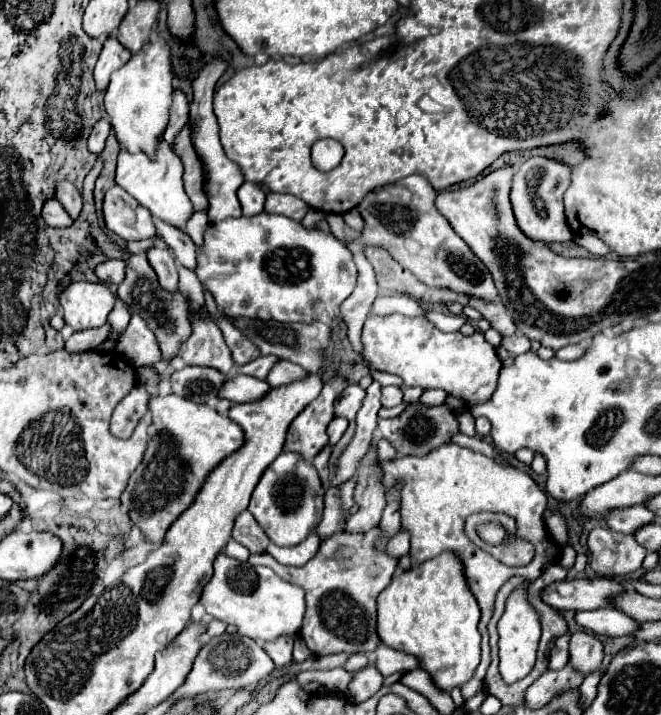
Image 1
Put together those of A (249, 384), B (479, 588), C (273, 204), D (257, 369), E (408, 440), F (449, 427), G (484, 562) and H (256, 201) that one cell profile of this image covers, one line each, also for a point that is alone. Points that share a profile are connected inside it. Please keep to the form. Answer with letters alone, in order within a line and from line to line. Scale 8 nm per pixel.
A
B G
C
D
E F
H

